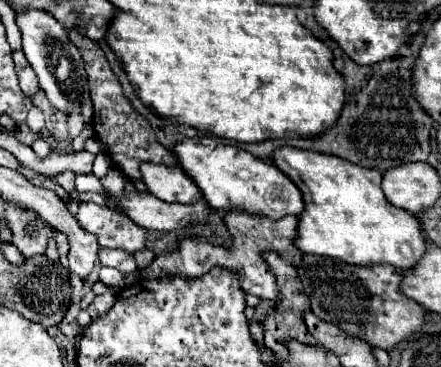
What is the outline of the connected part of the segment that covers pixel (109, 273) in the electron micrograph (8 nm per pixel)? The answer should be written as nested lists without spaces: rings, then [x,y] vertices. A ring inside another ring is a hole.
[[[102,267],[100,269],[100,281],[106,283],[106,285],[112,285],[112,287],[124,287],[124,275],[116,269],[110,269],[110,267]]]

